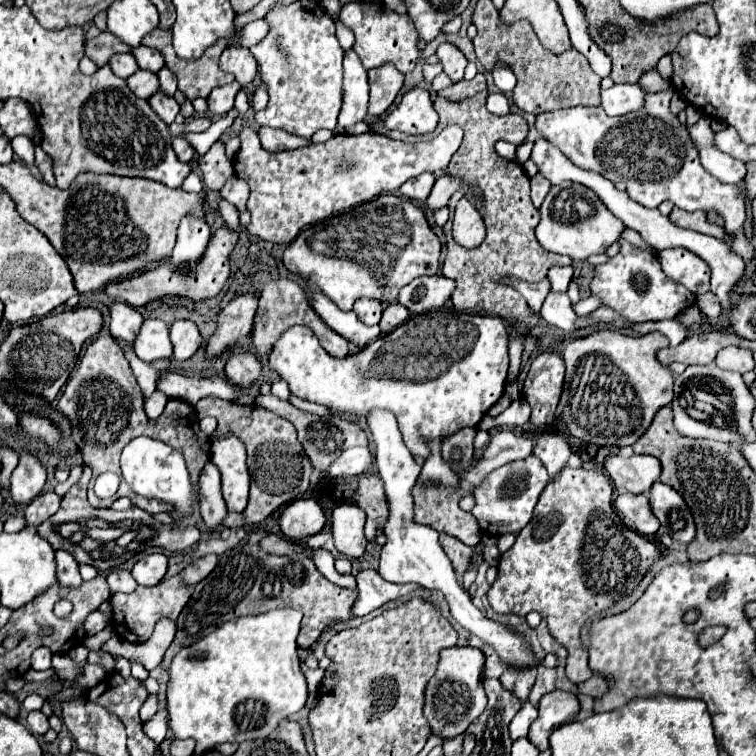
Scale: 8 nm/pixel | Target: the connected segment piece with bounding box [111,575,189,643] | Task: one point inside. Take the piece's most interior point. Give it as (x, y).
(134, 616)

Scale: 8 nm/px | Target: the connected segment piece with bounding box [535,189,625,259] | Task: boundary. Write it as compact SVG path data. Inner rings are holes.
M551 189L547 199L543 201L539 213L541 213L541 221L535 229L535 235L537 235L537 241L551 253L559 253L559 255L569 255L573 259L587 259L589 255L595 255L595 253L605 253L609 245L613 245L621 233L625 231L625 225L619 217L615 217L599 199L595 201L595 213L591 217L587 217L585 221L575 221L571 225L565 225L561 221L555 221L551 217L551 199L557 195L557 189Z

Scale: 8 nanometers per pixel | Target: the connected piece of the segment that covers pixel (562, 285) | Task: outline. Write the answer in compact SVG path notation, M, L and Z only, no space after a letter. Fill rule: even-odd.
M551 267L547 273L547 279L551 281L551 291L567 291L567 285L571 283L573 269L571 267Z

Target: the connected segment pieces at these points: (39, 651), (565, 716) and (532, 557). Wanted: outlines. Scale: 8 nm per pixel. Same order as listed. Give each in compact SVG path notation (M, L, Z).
M37 647L31 655L31 667L37 669L37 671L43 671L43 669L49 669L51 667L51 657L53 653L49 651L49 647Z
M551 691L539 703L539 717L529 729L529 741L539 749L549 749L549 735L563 723L575 721L579 715L579 699L567 691Z
M565 467L559 477L549 481L545 493L541 493L533 513L533 521L529 521L529 525L517 535L515 545L501 555L497 565L497 581L487 591L489 605L497 613L527 615L529 611L537 611L543 619L549 621L551 635L569 651L565 669L567 677L573 683L585 683L587 679L597 675L587 665L589 655L585 645L581 643L581 627L587 623L587 619L597 617L603 609L631 595L641 583L641 579L647 575L653 561L661 555L655 543L623 525L623 521L613 509L611 495L613 485L609 483L609 477L603 471Z

